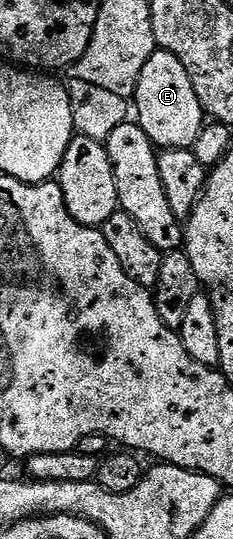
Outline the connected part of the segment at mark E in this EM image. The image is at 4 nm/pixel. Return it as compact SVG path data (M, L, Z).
M156 48L155 53L149 55L149 63L141 67L141 75L137 79L133 98L133 113L141 131L149 135L149 139L159 151L194 150L197 135L201 135L205 124L201 99L197 99L197 91L193 91L193 79L189 79L189 71L185 71L185 63L181 63L177 55L160 48Z

